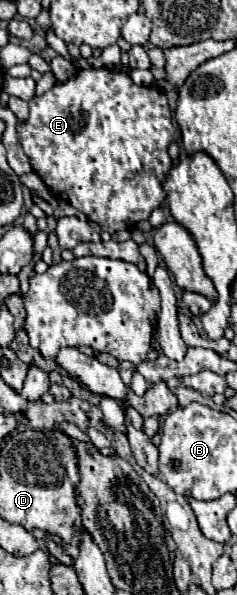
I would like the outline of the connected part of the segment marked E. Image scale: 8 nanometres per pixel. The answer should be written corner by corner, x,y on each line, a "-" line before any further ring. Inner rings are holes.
89,68
79,70
77,76
65,84
55,84
43,96
31,98
29,110
29,120
25,124
17,124
19,142
31,160
33,172
39,174
55,196
85,212
89,220
95,220
109,234
131,230
161,206
167,196
163,192
163,180
173,168
167,148
179,134
173,126
167,98
155,86
137,86
125,72

